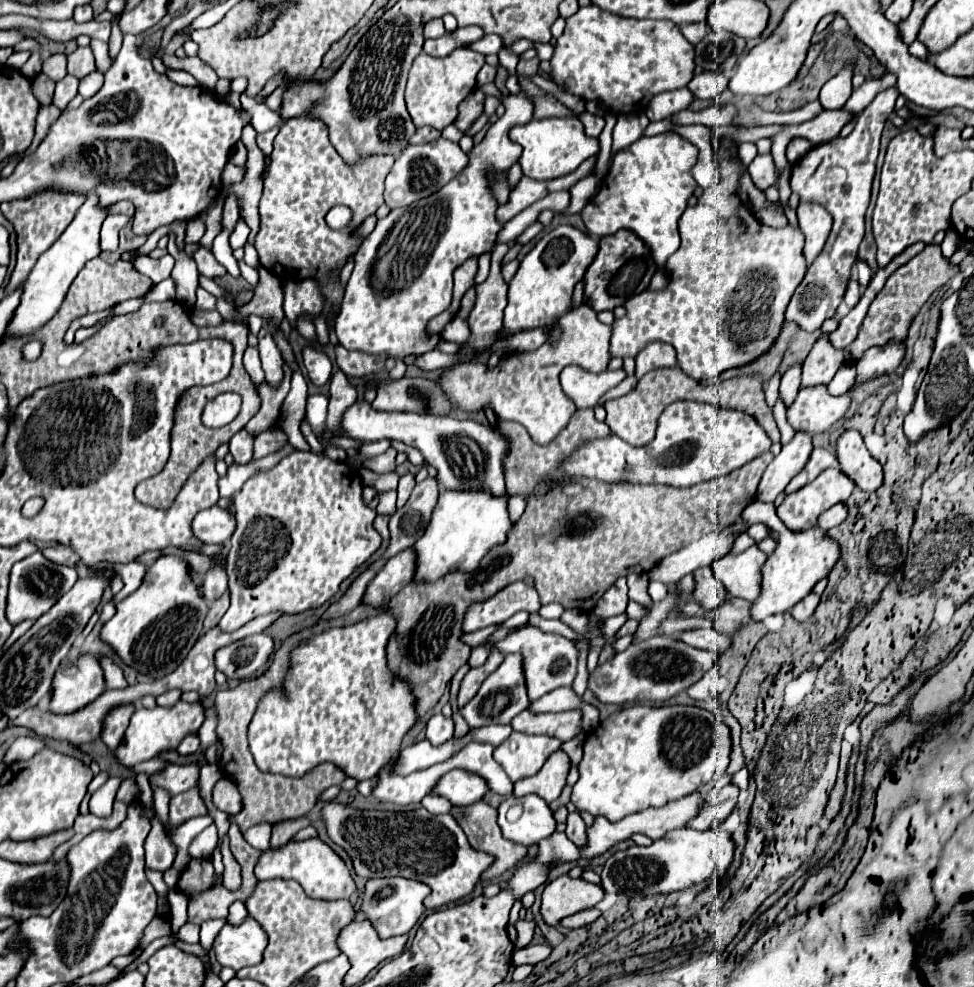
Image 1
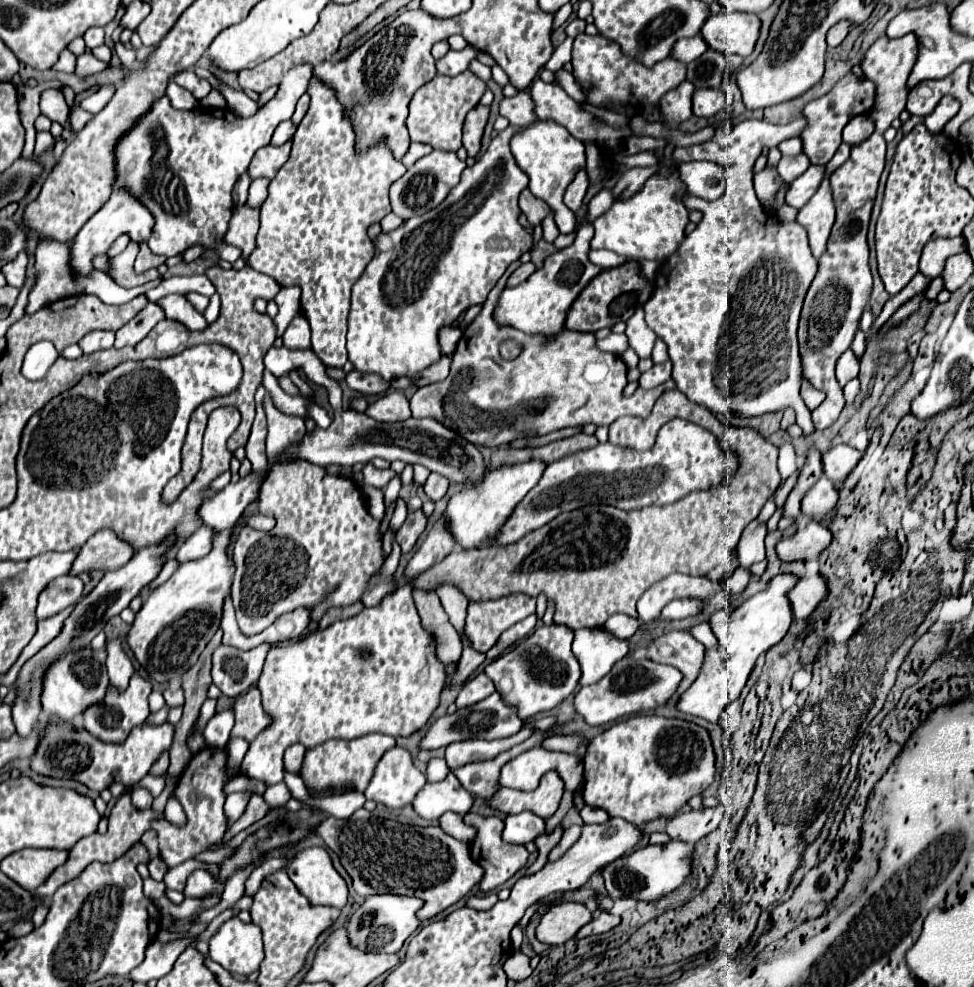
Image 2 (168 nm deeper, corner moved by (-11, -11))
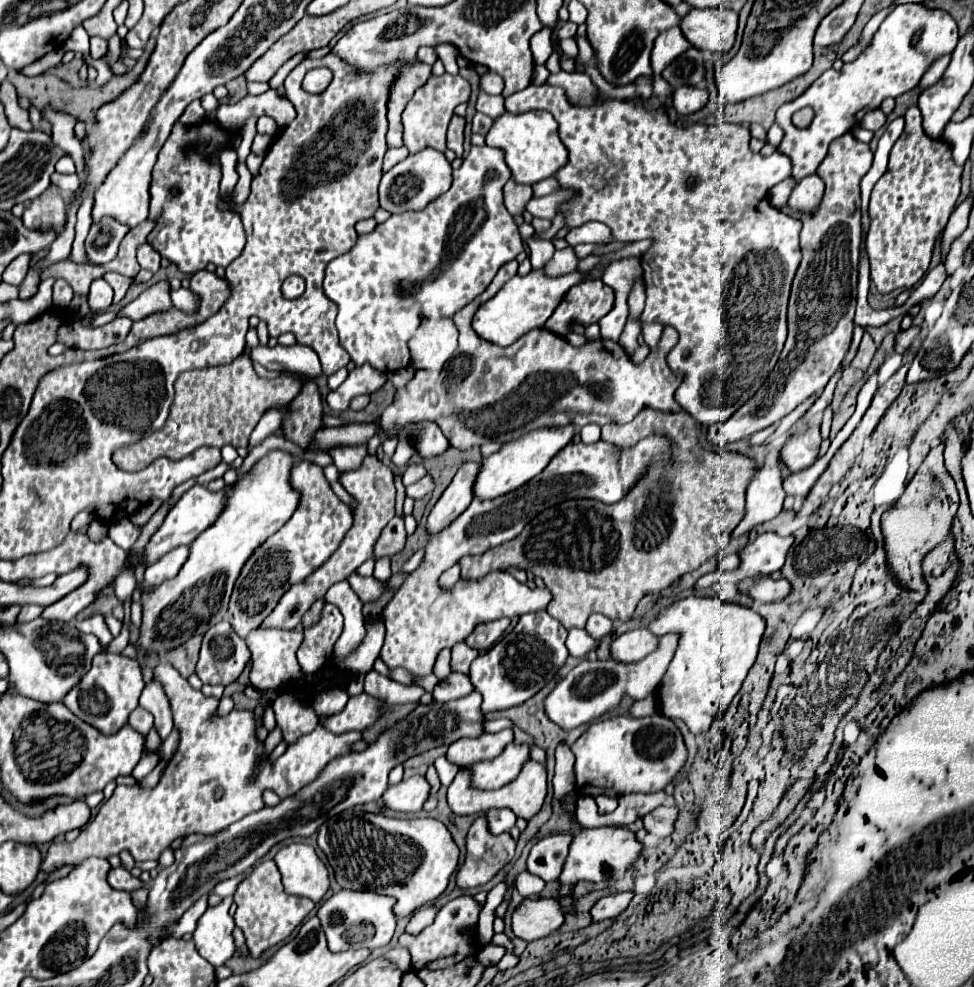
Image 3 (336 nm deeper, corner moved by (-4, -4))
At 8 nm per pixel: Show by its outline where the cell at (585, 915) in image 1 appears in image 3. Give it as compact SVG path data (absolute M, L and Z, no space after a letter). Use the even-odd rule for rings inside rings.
M620 892L620 894L612 894L612 896L604 896L600 898L594 906L592 906L592 918L594 922L598 920L606 920L606 918L616 918L632 900L634 892Z

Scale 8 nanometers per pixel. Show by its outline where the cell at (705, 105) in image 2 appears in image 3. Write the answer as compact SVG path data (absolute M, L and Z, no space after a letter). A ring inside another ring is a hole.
M682 86L672 92L672 102L674 102L674 110L678 114L692 114L706 106L708 90L694 88L694 86Z

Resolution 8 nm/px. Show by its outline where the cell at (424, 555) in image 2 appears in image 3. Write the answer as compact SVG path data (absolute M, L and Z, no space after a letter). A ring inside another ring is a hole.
M466 462L456 472L452 484L444 490L436 506L432 508L426 528L430 534L446 528L454 518L458 518L474 500L474 478L478 476L480 462Z

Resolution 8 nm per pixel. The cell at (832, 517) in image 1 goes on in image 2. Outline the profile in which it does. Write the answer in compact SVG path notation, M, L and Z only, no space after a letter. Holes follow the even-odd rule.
M809 523L805 529L797 529L797 533L789 539L779 541L777 553L783 561L795 559L817 559L831 545L831 531L819 523Z

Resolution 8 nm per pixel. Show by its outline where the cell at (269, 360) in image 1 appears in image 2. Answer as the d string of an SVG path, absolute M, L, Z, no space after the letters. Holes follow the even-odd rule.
M267 393L263 399L263 409L269 421L267 435L267 457L273 461L269 477L261 485L259 513L273 517L277 523L269 533L257 529L243 529L235 543L235 575L231 597L237 613L237 623L243 635L257 635L267 629L279 615L293 609L305 607L311 613L311 621L319 621L327 609L347 607L361 601L363 593L369 589L369 579L379 575L385 555L383 555L383 535L381 525L367 511L365 497L353 479L343 479L341 475L327 475L323 467L309 465L309 461L289 461L285 457L289 445L297 445L305 435L305 423L297 415L285 415L279 411Z

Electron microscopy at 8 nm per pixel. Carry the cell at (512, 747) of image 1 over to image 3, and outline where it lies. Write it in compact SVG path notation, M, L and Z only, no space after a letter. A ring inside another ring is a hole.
M510 744L496 758L486 762L476 762L474 766L470 766L472 786L480 790L502 788L504 784L512 782L518 776L518 770L526 760L530 760L528 746Z

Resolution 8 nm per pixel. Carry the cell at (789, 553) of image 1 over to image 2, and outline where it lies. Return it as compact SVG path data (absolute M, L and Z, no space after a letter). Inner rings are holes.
M779 573L775 575L763 591L747 599L739 609L731 611L729 615L725 611L717 611L711 615L709 625L713 633L717 635L717 649L707 649L705 663L699 671L699 677L691 683L691 687L679 697L677 709L689 715L705 717L709 721L719 721L719 715L723 709L733 703L741 689L745 687L749 673L753 665L757 663L757 657L771 649L775 643L779 643L789 625L793 623L793 607L789 605L789 589L797 585L799 577L793 573Z

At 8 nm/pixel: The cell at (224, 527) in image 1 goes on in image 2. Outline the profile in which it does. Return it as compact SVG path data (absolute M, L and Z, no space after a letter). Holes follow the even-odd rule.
M201 527L197 529L189 539L187 543L179 549L177 553L177 561L179 563L185 563L189 559L199 559L203 555L209 553L209 549L213 547L213 537L217 535L215 529L209 529L209 527Z

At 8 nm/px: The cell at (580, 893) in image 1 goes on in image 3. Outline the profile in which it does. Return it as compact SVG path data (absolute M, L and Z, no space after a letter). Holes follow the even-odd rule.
M526 898L520 902L520 906L512 914L512 932L514 936L530 942L558 930L562 922L564 922L564 914L558 900Z

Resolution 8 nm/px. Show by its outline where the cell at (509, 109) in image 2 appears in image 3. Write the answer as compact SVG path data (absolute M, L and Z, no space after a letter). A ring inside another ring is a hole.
M480 92L478 100L476 100L476 110L486 114L486 116L490 116L492 120L496 120L504 112L504 98L500 94L498 96L490 96L490 94Z

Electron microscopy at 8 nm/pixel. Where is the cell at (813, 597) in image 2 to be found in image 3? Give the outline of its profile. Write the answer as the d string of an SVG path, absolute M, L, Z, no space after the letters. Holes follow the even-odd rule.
M758 580L750 586L738 586L736 588L742 594L748 594L756 602L776 602L782 600L790 592L790 584L786 580Z

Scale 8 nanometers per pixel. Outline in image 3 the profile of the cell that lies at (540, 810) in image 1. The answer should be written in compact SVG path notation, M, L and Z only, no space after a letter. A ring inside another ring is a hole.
M508 808L488 810L484 816L486 816L486 820L488 820L488 830L490 830L494 836L498 836L498 834L502 834L502 832L508 832L508 830L514 826L514 822L516 822L516 816L514 816L512 810L508 810Z

